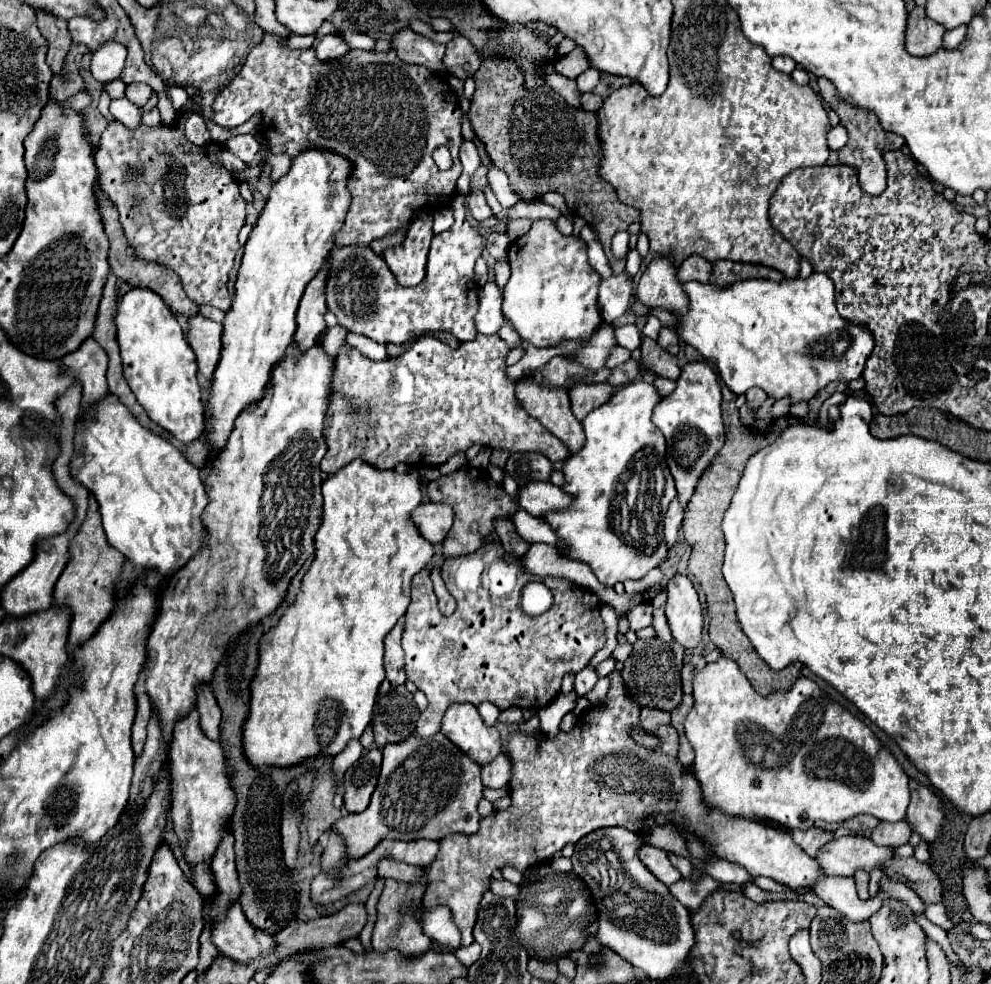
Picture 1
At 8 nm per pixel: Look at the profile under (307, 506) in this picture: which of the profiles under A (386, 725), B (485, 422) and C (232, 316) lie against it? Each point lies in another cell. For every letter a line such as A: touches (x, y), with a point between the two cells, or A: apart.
A: apart
B: touches (324, 419)
C: touches (250, 405)

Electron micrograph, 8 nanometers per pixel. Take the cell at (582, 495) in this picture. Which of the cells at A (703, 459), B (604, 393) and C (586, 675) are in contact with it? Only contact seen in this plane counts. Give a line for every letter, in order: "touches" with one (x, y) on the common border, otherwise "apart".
A: touches (665, 446)
B: touches (599, 406)
C: apart

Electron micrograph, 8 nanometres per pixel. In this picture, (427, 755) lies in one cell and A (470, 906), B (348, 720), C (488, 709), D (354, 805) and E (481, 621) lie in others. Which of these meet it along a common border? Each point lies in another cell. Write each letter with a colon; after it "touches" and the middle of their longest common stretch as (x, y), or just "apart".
A: touches (463, 833)
B: apart
C: apart
D: touches (374, 789)
E: touches (425, 737)

